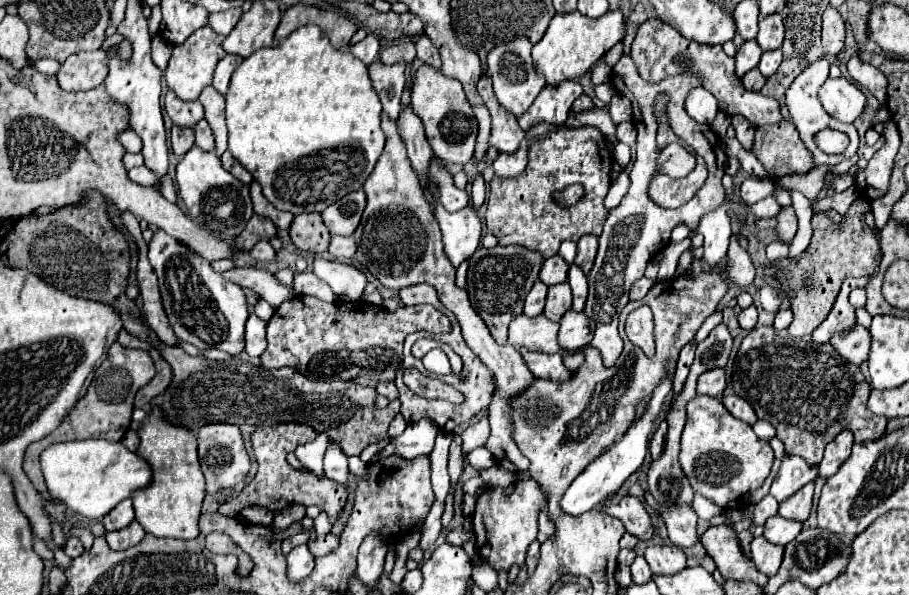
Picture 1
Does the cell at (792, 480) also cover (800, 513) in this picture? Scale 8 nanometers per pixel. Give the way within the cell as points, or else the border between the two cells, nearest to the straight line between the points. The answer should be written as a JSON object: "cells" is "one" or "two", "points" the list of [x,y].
{"cells":"two","points":[[779,503],[793,496],[806,484],[814,483]]}

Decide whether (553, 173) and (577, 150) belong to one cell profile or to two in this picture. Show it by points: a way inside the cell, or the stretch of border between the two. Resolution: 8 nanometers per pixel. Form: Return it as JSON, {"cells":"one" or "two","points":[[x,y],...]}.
{"cells":"one","points":[[558,161]]}

